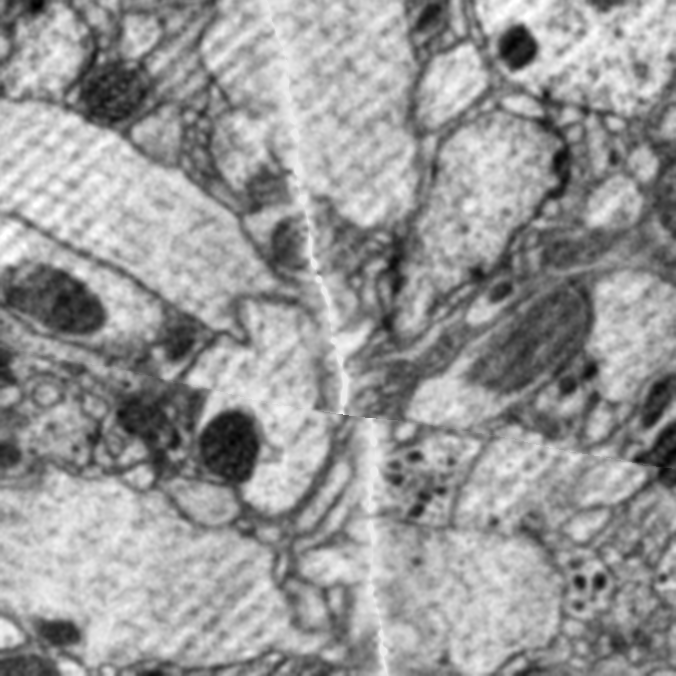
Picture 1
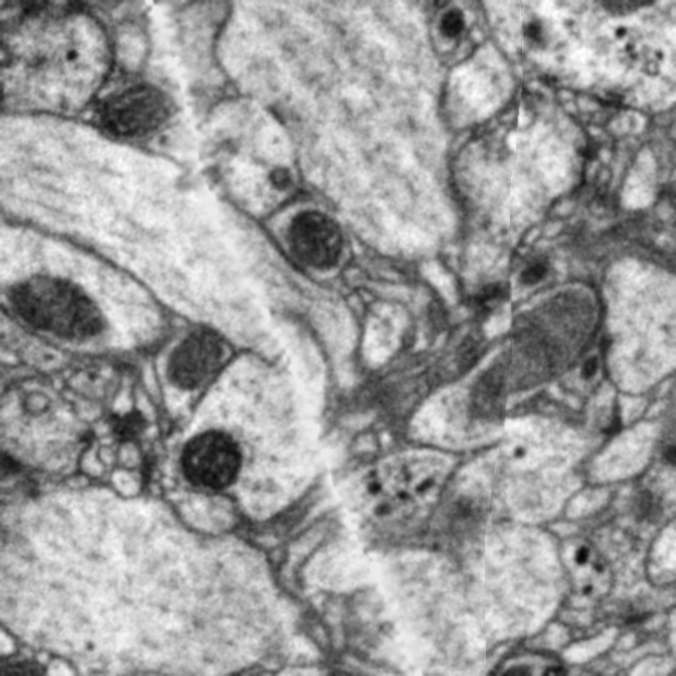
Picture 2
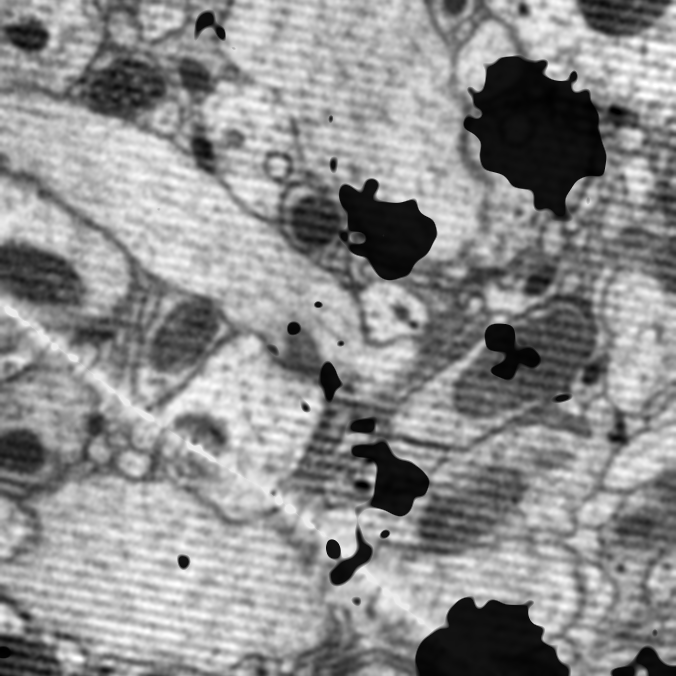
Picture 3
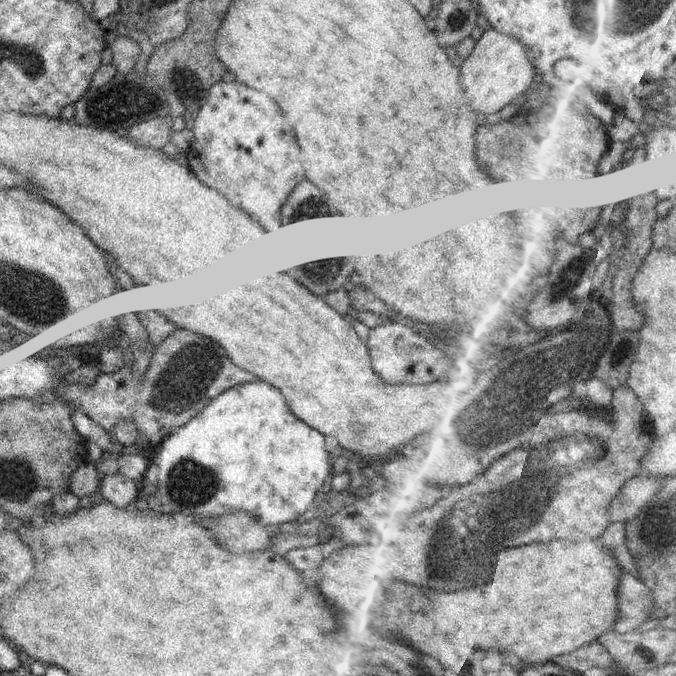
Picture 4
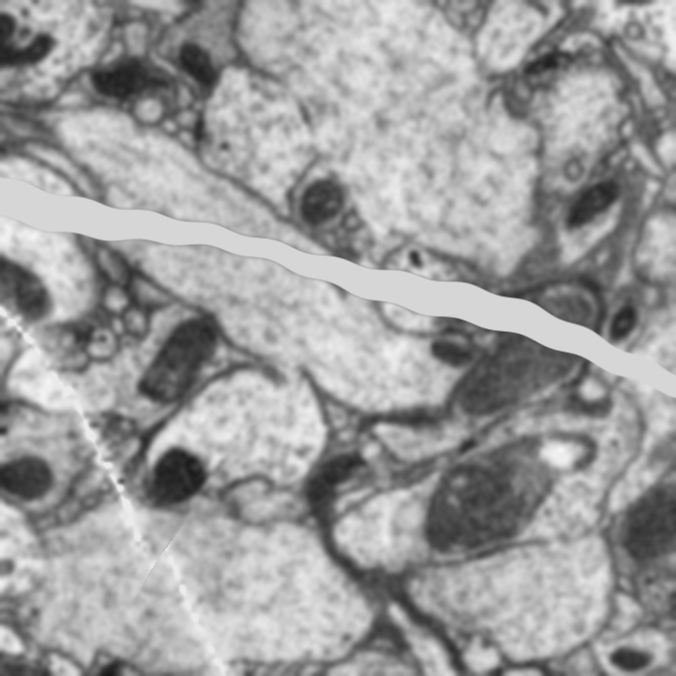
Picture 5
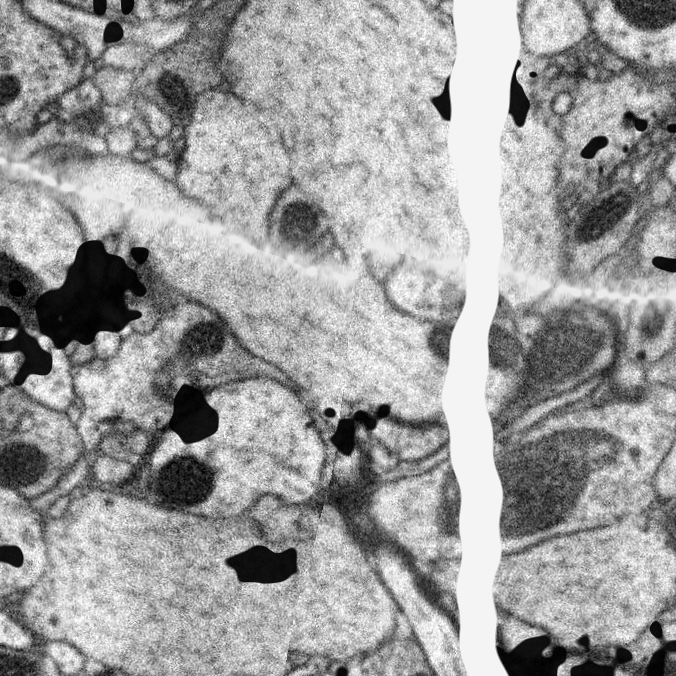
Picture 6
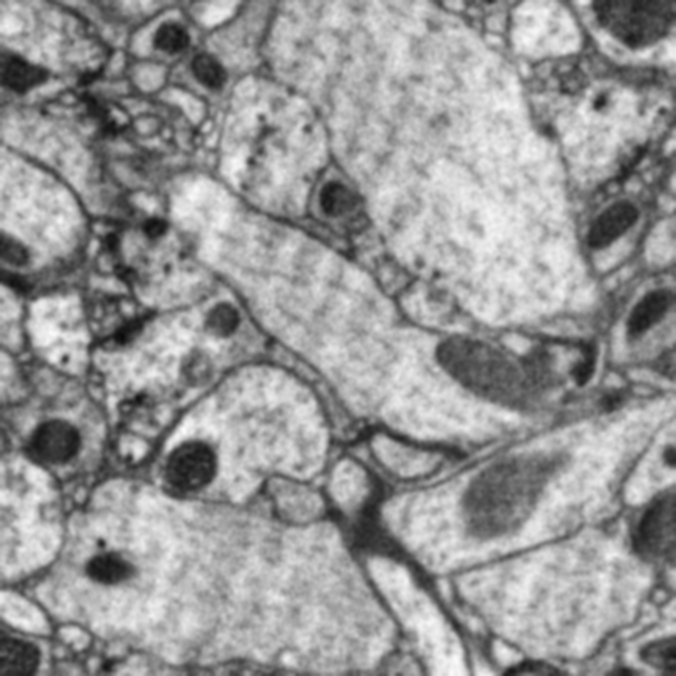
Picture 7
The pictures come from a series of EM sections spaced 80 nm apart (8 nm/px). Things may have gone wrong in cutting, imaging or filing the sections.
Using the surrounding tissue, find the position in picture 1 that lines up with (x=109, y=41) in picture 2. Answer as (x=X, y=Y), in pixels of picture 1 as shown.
(x=94, y=26)

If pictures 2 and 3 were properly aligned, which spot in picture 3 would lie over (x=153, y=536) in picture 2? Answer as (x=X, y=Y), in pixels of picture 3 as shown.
(x=159, y=521)

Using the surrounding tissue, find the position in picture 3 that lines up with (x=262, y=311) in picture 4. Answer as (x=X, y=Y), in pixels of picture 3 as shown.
(x=259, y=265)

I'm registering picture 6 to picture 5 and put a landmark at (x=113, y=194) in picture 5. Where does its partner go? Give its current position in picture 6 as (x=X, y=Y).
(x=113, y=225)

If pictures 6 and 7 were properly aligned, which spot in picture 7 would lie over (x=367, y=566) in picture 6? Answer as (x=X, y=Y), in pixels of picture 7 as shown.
(x=358, y=580)

